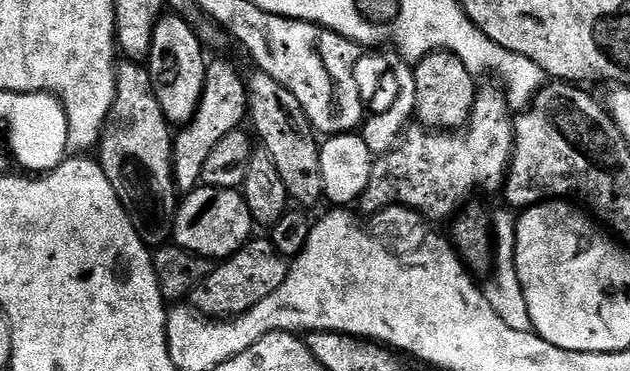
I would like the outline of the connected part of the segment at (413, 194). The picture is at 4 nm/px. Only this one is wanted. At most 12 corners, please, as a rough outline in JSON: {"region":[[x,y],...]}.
{"region":[[497,86],[461,129],[406,128],[374,163],[361,214],[453,220],[514,158]]}

